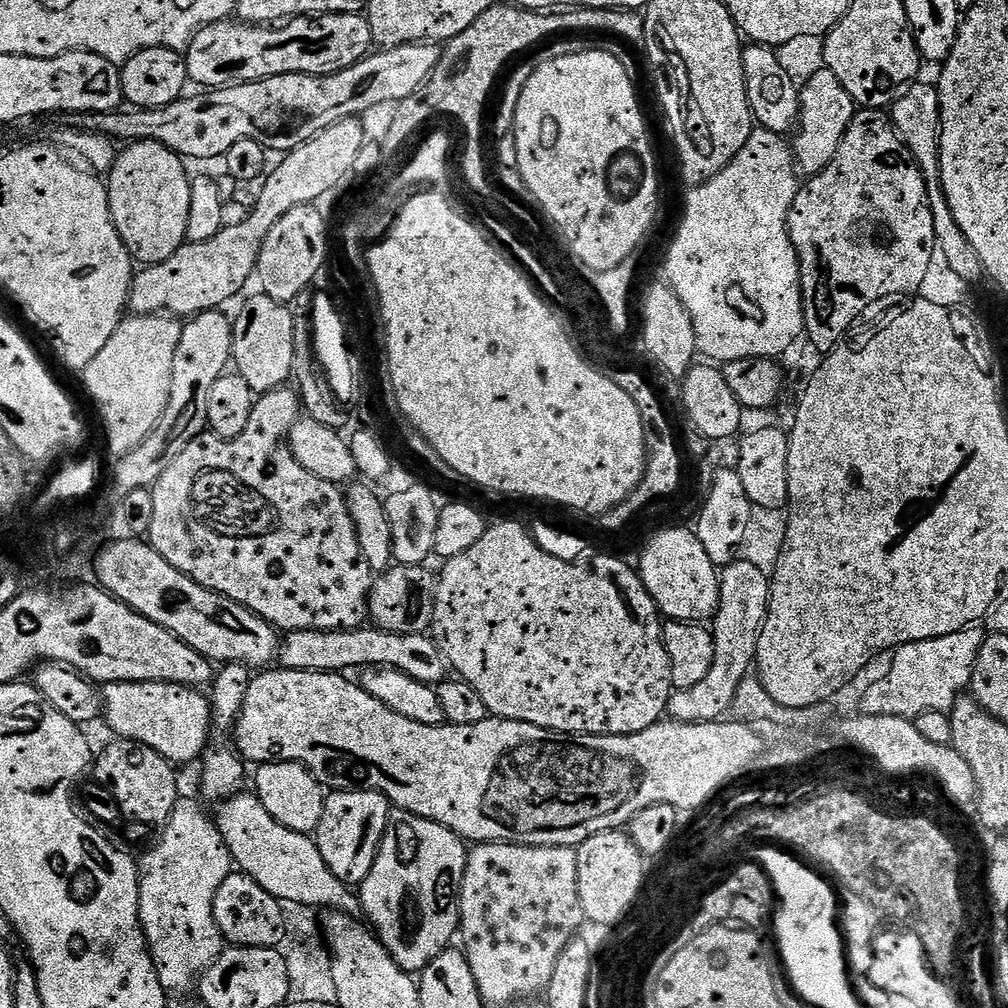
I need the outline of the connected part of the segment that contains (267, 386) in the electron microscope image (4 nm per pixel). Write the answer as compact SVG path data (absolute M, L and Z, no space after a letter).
M255 294L240 308L240 313L234 316L232 320L232 359L231 363L234 365L235 371L242 378L246 378L246 383L250 386L250 390L257 394L272 392L275 388L283 388L293 379L292 367L294 366L294 318L291 317L288 305L279 304L274 298L265 296L263 294Z

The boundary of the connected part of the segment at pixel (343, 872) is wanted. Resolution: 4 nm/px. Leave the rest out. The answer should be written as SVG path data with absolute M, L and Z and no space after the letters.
M336 790L325 795L322 818L318 822L314 839L326 866L343 884L359 886L374 866L376 851L390 823L390 801L375 790Z

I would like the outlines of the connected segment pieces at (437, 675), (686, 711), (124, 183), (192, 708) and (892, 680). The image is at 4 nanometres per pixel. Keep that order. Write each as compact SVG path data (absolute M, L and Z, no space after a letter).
M375 626L346 628L335 632L322 630L302 630L290 632L283 637L279 645L278 660L285 668L293 668L299 672L338 672L347 673L347 668L363 670L365 668L393 668L423 684L437 685L446 676L446 661L436 641L428 634L394 634Z
M742 558L722 568L720 601L710 621L710 631L714 638L714 662L698 686L689 692L673 691L667 711L671 719L683 724L705 724L729 715L734 694L738 692L738 682L749 676L756 663L760 628L768 616L769 591L769 577L764 576L758 566L750 566L750 562Z
M138 140L119 153L111 172L106 176L110 214L126 250L137 265L161 264L186 243L186 218L190 218L190 172L184 169L185 161L177 152L171 152L153 140Z
M143 680L140 684L106 684L102 688L102 716L121 740L137 740L162 754L173 765L199 761L209 747L212 706L199 688Z
M969 626L942 638L910 642L895 649L890 656L892 665L888 673L865 690L859 711L866 716L901 716L911 721L927 712L948 712L963 693L960 691L971 685L974 662L986 635L981 628Z

